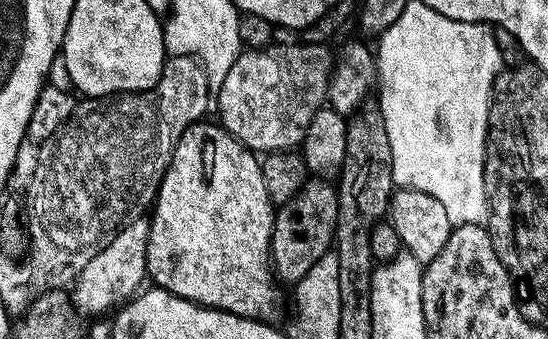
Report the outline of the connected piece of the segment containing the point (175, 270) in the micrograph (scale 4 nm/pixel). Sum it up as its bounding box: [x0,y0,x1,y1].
[146,123,282,322]

